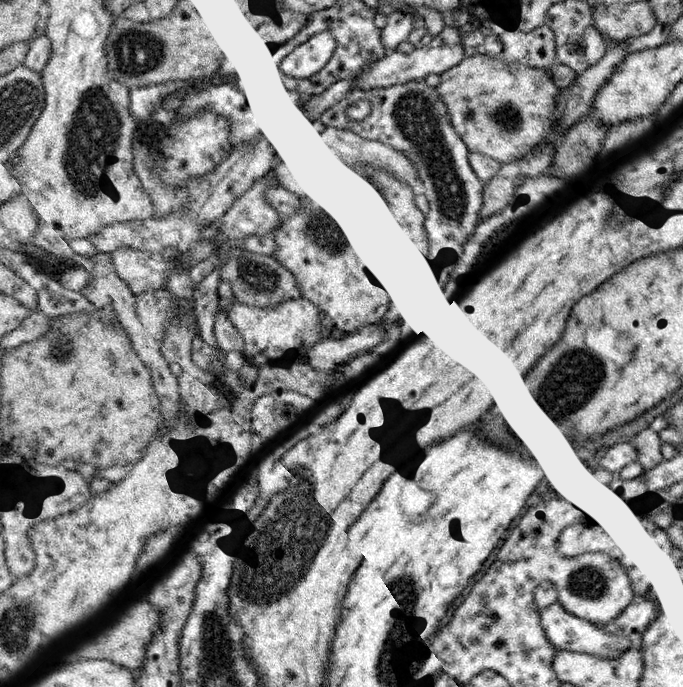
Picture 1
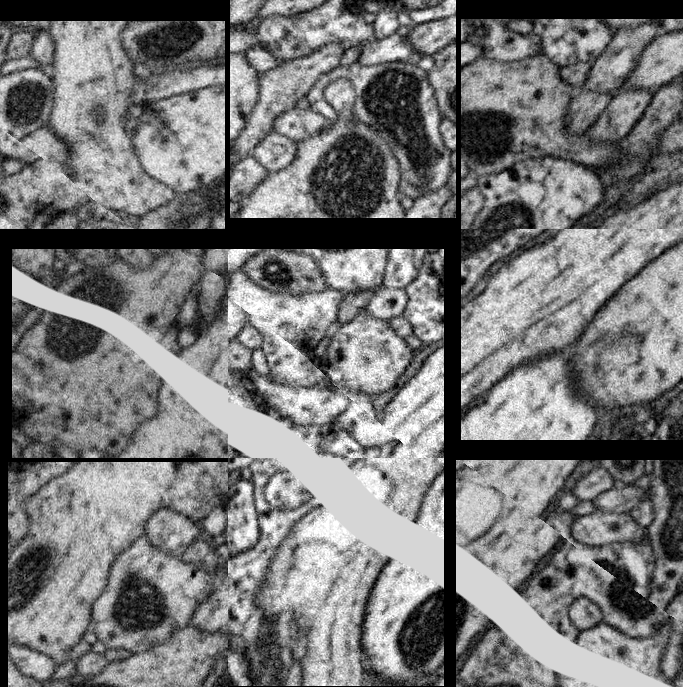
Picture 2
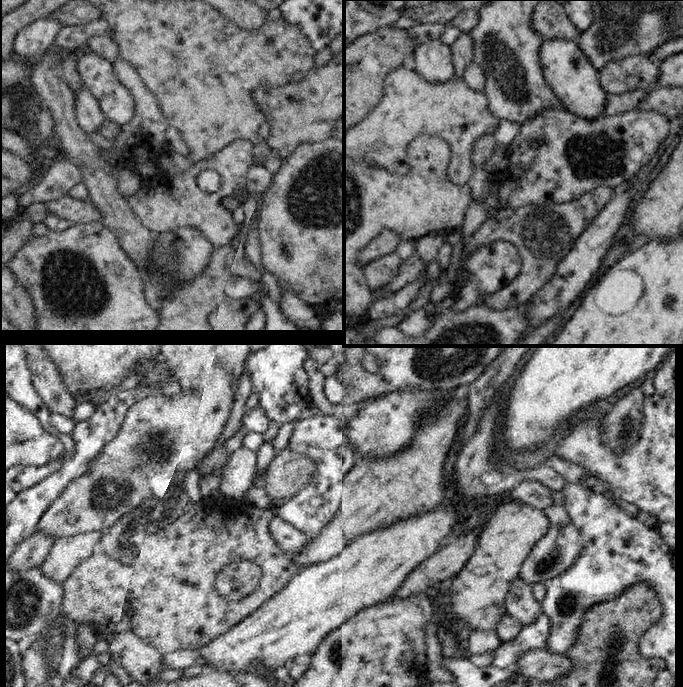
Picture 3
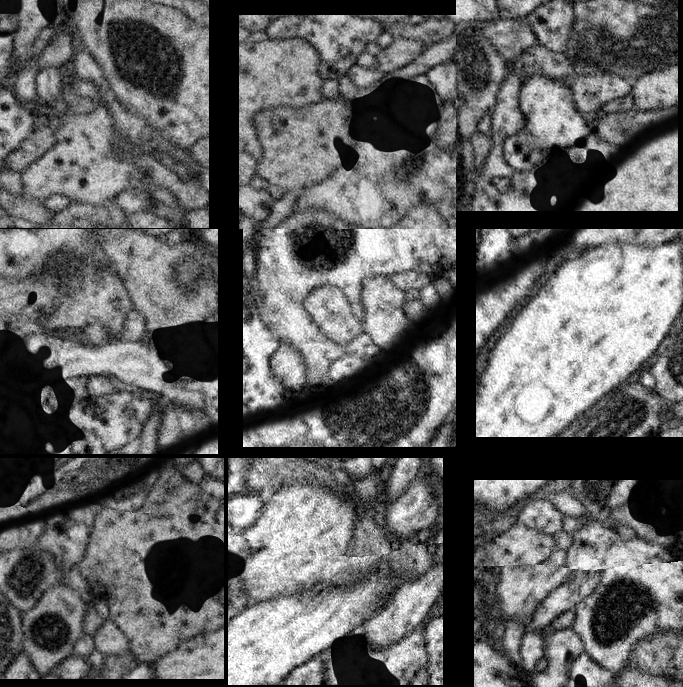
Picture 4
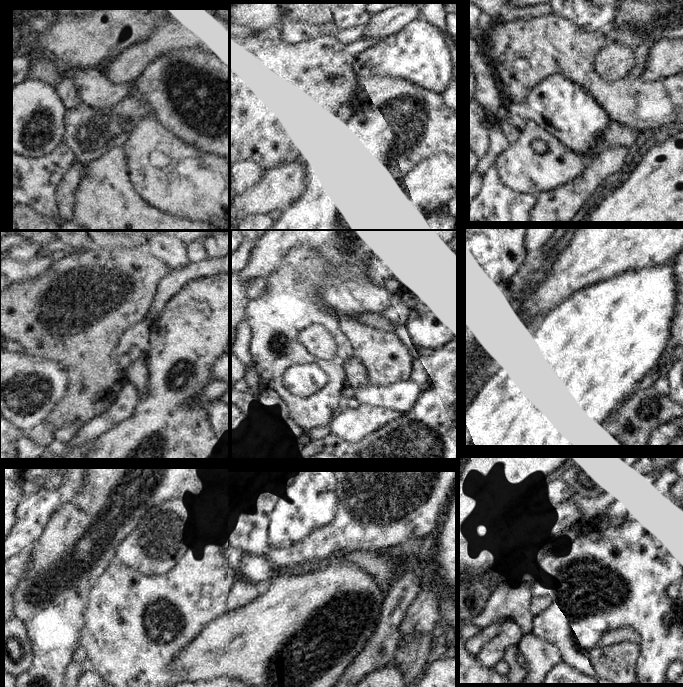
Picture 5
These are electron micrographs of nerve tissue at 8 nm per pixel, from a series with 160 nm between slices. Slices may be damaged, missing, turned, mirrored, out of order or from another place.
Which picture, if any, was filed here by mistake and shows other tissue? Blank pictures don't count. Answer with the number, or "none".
none

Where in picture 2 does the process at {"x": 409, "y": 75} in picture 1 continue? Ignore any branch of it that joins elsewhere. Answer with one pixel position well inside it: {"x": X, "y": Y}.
{"x": 430, "y": 39}

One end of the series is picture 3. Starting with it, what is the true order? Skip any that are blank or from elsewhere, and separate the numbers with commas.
3, 4, 5, 2, 1

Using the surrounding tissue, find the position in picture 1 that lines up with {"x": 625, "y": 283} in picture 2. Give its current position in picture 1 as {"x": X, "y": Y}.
{"x": 602, "y": 272}

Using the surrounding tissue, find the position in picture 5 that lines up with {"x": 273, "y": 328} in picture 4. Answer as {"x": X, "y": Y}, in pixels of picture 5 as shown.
{"x": 266, "y": 348}

